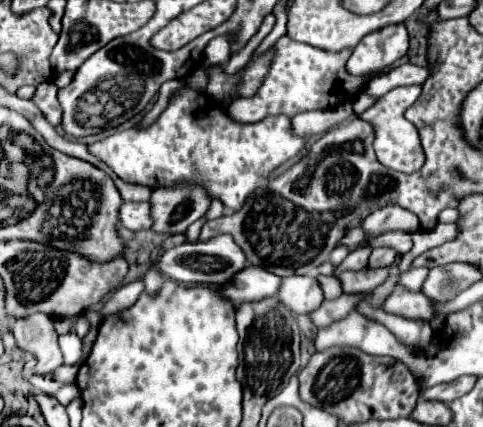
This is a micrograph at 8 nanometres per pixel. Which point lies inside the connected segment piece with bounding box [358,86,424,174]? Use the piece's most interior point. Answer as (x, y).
(396, 144)

